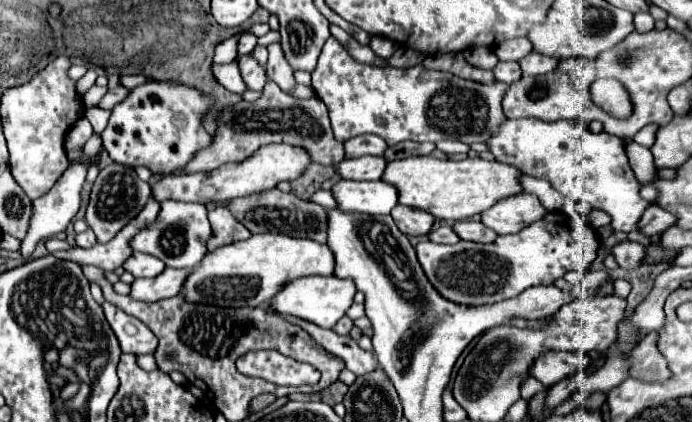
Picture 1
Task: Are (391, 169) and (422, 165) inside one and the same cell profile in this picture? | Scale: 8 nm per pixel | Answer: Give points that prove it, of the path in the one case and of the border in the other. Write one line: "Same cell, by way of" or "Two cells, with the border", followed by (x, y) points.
Same cell, by way of (406, 170)

